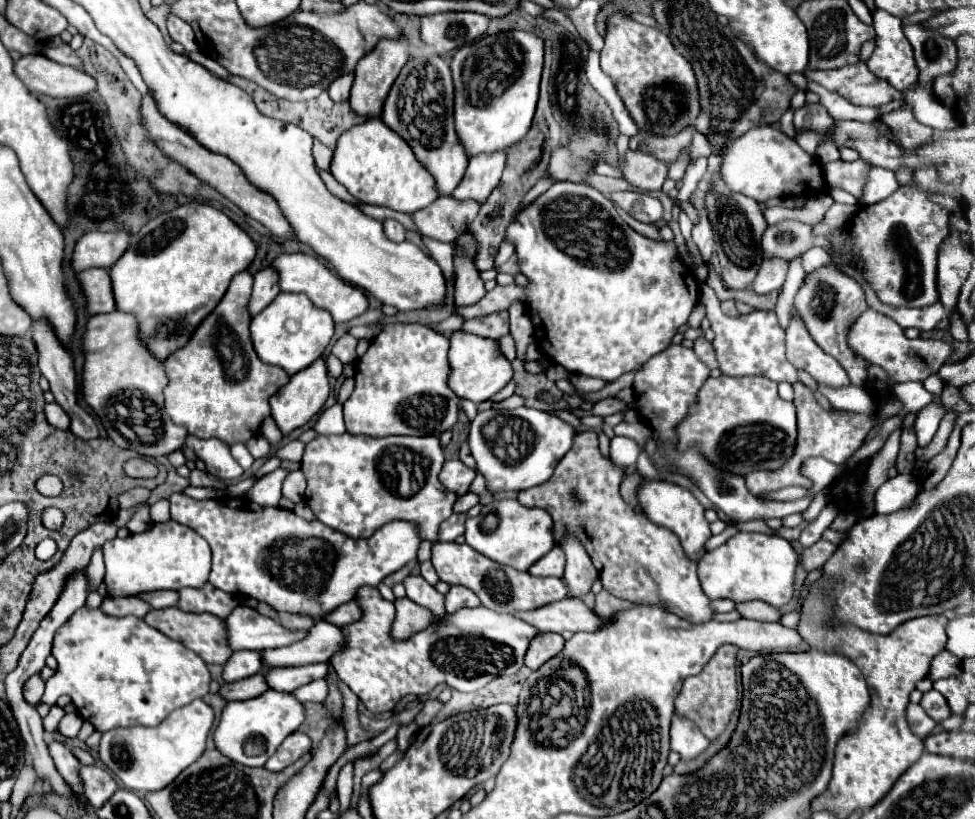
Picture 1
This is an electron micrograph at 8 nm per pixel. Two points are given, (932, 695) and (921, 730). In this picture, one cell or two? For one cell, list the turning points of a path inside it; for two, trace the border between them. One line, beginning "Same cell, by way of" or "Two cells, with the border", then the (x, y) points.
Two cells, with the border (920, 704), (923, 707), (923, 710), (925, 710), (925, 712), (933, 720), (935, 720), (935, 722), (938, 725)

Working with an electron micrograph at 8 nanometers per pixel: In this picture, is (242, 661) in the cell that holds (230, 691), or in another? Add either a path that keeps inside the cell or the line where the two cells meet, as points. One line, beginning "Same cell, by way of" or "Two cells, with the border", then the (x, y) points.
Two cells, with the border (224, 683), (238, 682), (239, 680), (243, 680), (243, 678), (250, 678), (251, 676), (253, 676), (253, 674), (258, 674), (259, 672), (264, 671)

